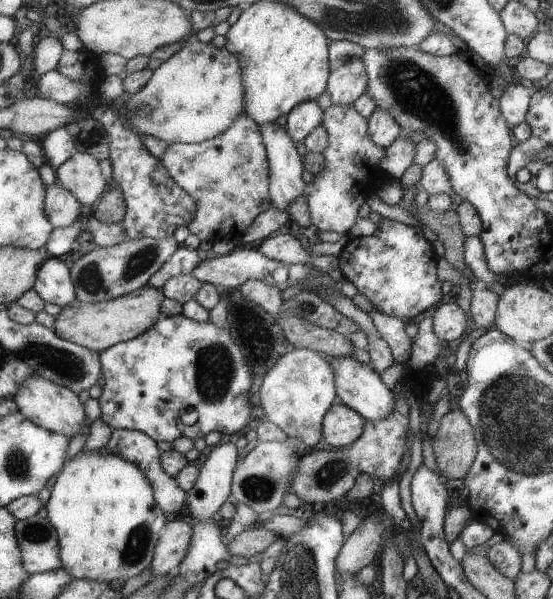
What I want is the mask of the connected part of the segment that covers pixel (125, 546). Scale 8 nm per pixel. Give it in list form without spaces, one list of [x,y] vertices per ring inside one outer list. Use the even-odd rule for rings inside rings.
[[[105,450],[81,451],[58,472],[45,508],[58,532],[62,566],[75,579],[127,580],[149,567],[168,514],[156,503],[145,473]]]

